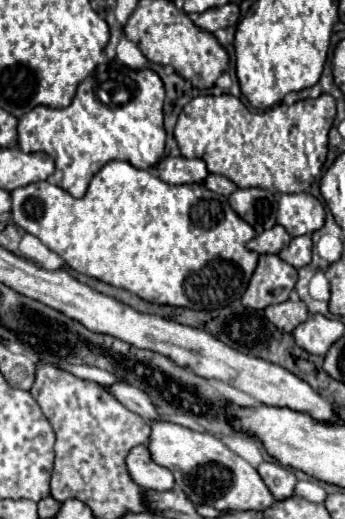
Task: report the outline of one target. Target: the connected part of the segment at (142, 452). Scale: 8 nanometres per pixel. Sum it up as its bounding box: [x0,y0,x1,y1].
[126,444,174,490]

